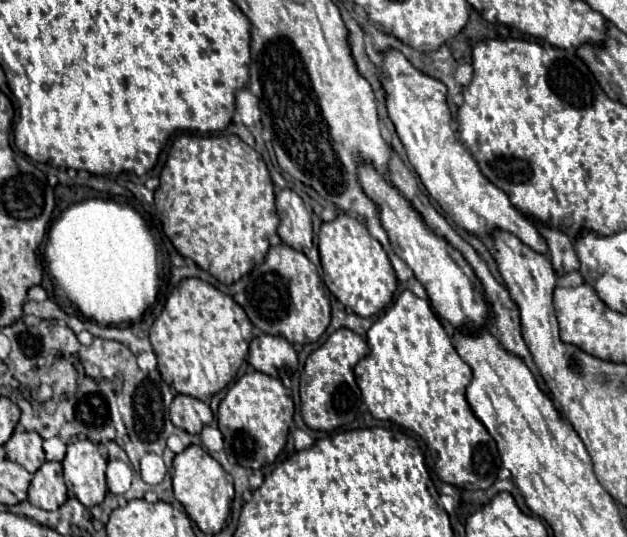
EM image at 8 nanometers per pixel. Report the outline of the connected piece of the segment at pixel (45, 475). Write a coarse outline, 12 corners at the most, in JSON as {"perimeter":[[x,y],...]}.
{"perimeter":[[45,462],[31,480],[29,502],[57,510],[67,500],[63,466]]}

